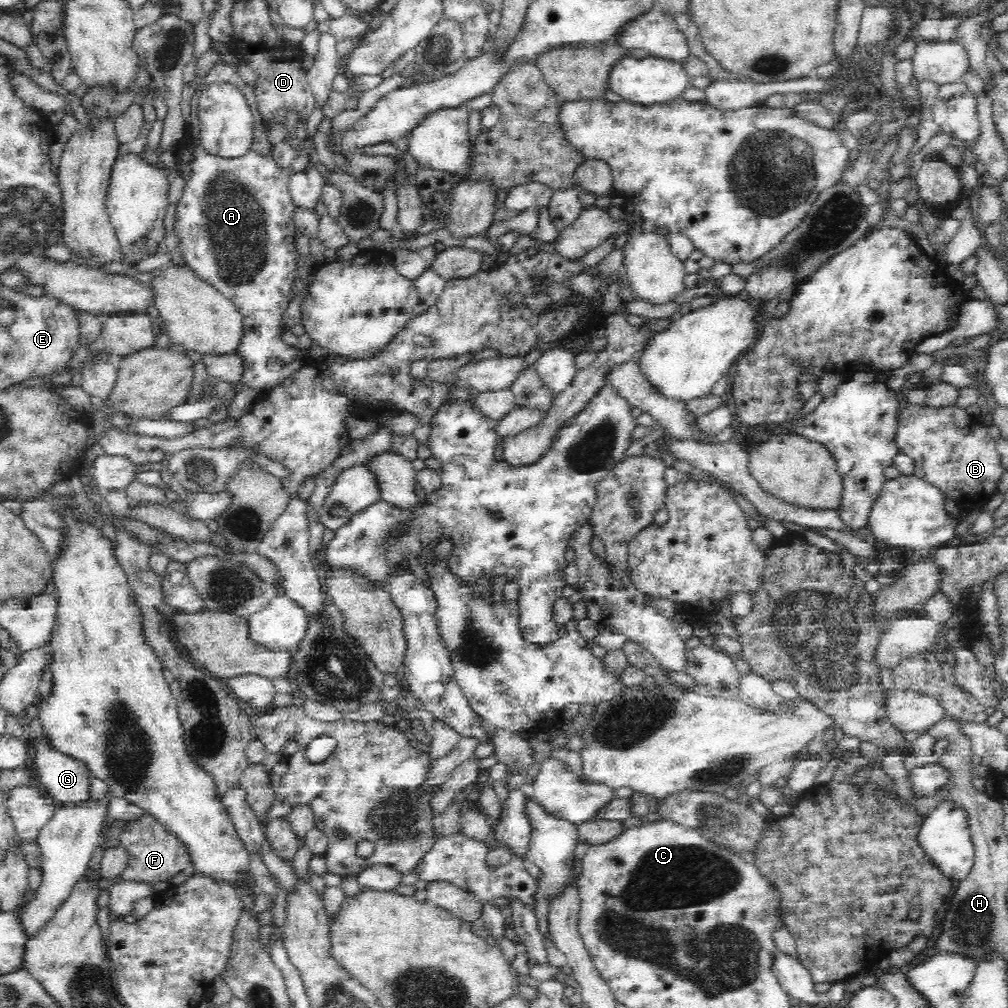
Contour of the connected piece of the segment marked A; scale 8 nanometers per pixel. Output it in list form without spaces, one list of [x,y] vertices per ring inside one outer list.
[[[218,62],[212,70],[201,80],[197,91],[191,98],[191,118],[193,124],[187,127],[185,137],[176,147],[177,156],[181,159],[181,174],[186,178],[186,190],[182,200],[176,204],[174,228],[180,238],[178,247],[184,254],[185,266],[189,268],[199,279],[209,284],[214,290],[221,292],[236,305],[236,308],[244,316],[245,336],[240,344],[238,354],[244,360],[244,372],[236,384],[228,388],[226,396],[219,396],[213,392],[202,393],[202,398],[194,403],[188,402],[179,407],[170,420],[191,423],[198,418],[209,418],[218,408],[227,408],[234,401],[234,396],[242,390],[250,390],[258,396],[257,401],[266,392],[271,392],[279,386],[287,377],[290,377],[298,368],[302,367],[302,360],[309,357],[304,350],[287,346],[282,342],[284,333],[284,314],[292,300],[291,286],[296,277],[296,238],[297,231],[294,216],[295,210],[292,206],[288,187],[295,172],[290,169],[279,168],[276,161],[271,157],[271,144],[266,136],[267,128],[264,117],[258,108],[258,101],[254,86],[252,92],[244,92],[252,109],[254,117],[254,136],[250,150],[246,156],[240,158],[220,158],[208,154],[206,148],[202,147],[199,137],[200,124],[198,122],[199,98],[207,84],[222,81],[241,84],[238,70],[230,62]]]

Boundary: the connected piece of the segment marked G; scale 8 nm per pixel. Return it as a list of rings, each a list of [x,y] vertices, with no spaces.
[[[46,729],[36,732],[35,763],[40,782],[58,804],[81,801],[88,797],[91,773],[87,764],[56,748]]]

